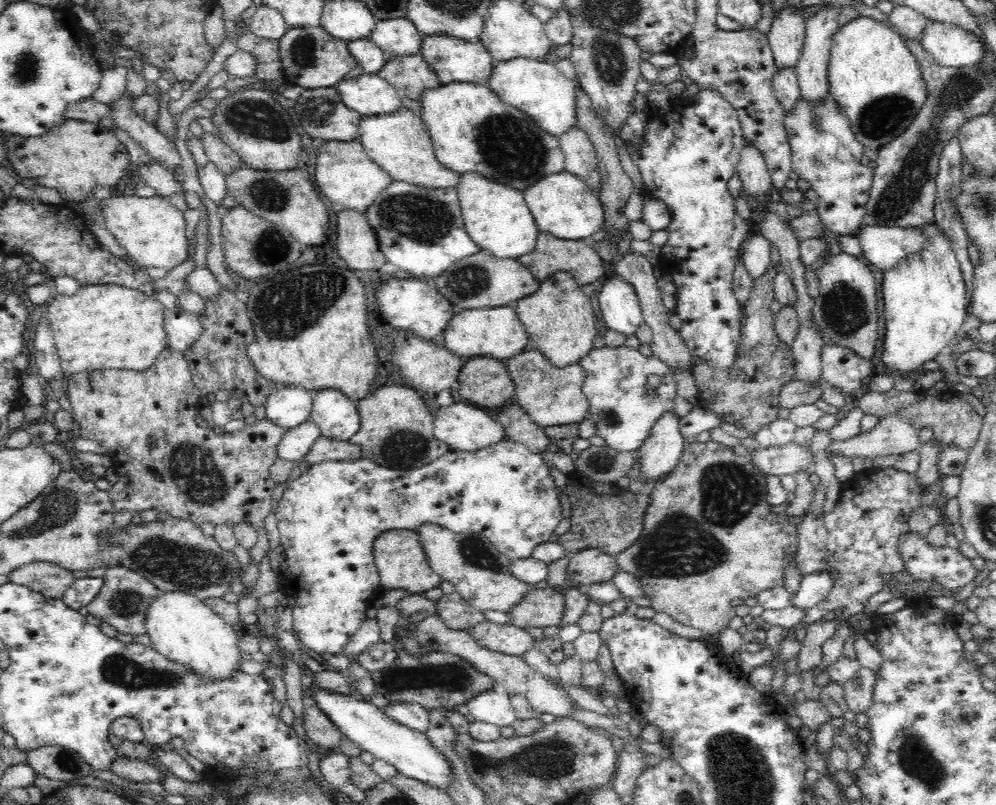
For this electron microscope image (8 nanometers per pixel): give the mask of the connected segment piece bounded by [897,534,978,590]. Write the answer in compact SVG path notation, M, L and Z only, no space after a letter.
M908 534L902 538L902 542L897 539L897 556L900 556L901 562L906 562L906 570L916 578L916 580L932 580L948 590L958 590L964 588L968 582L974 580L977 576L976 570L972 568L970 559L962 556L958 549L952 549L945 545L944 548L934 548L924 542L924 536Z

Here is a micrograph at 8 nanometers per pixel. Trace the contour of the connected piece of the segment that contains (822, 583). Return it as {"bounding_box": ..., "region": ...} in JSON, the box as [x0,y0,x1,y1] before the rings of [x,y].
{"bounding_box":[791,571,832,611],"region":[[[827,571],[806,574],[801,578],[800,586],[791,598],[791,605],[807,611],[826,598],[832,585]]]}

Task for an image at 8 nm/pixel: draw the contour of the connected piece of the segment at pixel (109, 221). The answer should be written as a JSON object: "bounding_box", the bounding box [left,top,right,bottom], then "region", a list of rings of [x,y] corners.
{"bounding_box":[99,195,188,270],"region":[[[120,195],[99,201],[106,228],[120,246],[141,267],[172,270],[188,257],[188,238],[183,213],[167,200],[156,195],[151,198],[139,198],[136,195]]]}

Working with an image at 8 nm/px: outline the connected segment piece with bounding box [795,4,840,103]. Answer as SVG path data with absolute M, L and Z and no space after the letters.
M831 5L830 9L825 9L824 11L819 11L819 13L816 13L814 17L810 18L810 20L805 21L805 39L803 42L802 52L800 53L800 56L798 57L795 71L797 72L797 81L801 90L801 97L802 99L806 99L808 103L818 102L821 98L824 98L829 93L829 80L828 80L828 63L829 63L829 50L832 46L832 37L834 36L834 33L837 31L838 26L836 24L836 17L838 11L834 9L834 6L840 6L840 5Z

